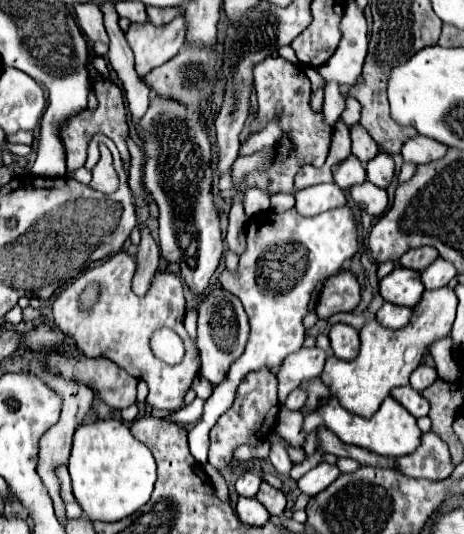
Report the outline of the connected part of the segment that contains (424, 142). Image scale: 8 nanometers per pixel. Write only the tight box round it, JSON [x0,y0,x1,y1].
[402,136,448,166]

